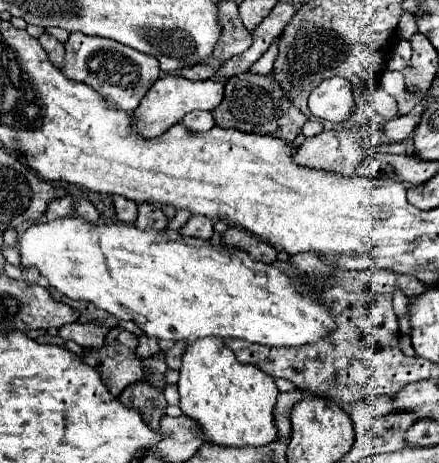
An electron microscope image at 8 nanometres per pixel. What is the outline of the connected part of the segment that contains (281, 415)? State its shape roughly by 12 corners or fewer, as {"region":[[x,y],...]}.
{"region":[[305,391],[281,393],[275,405],[279,441],[291,435],[291,407]]}

